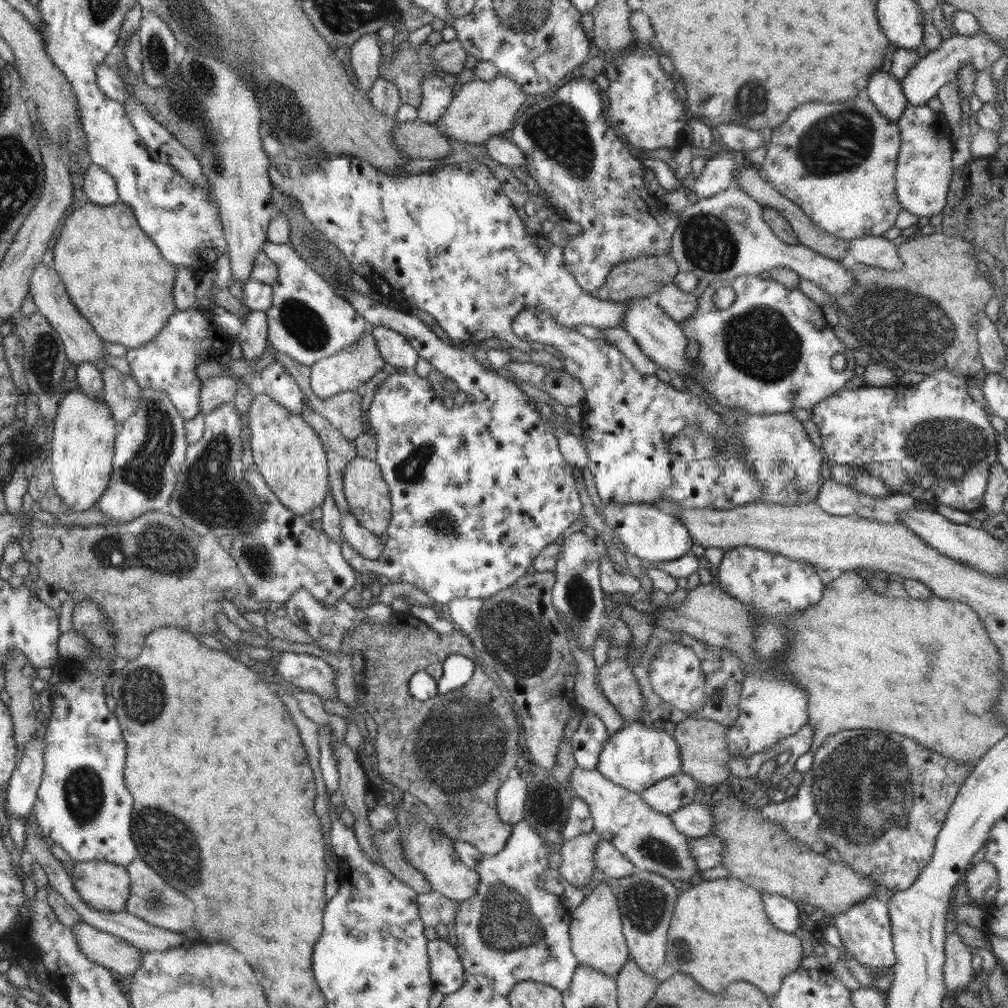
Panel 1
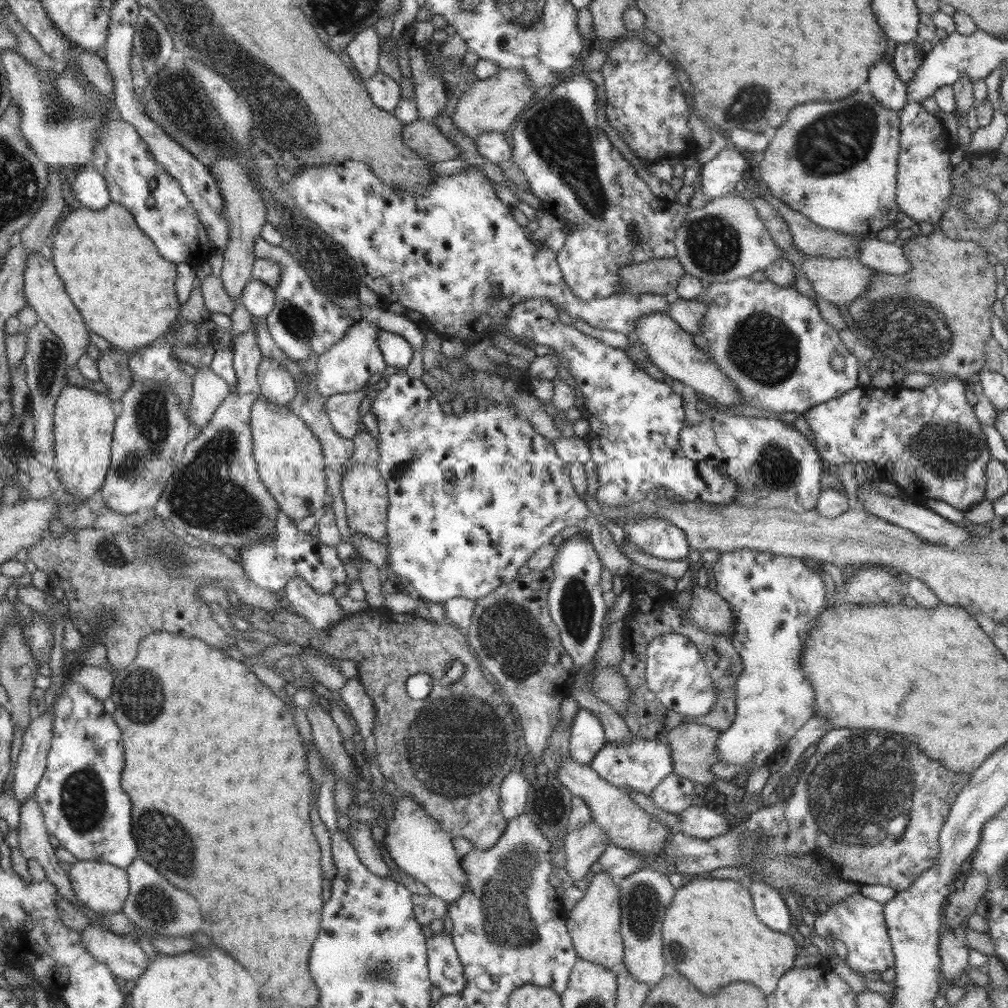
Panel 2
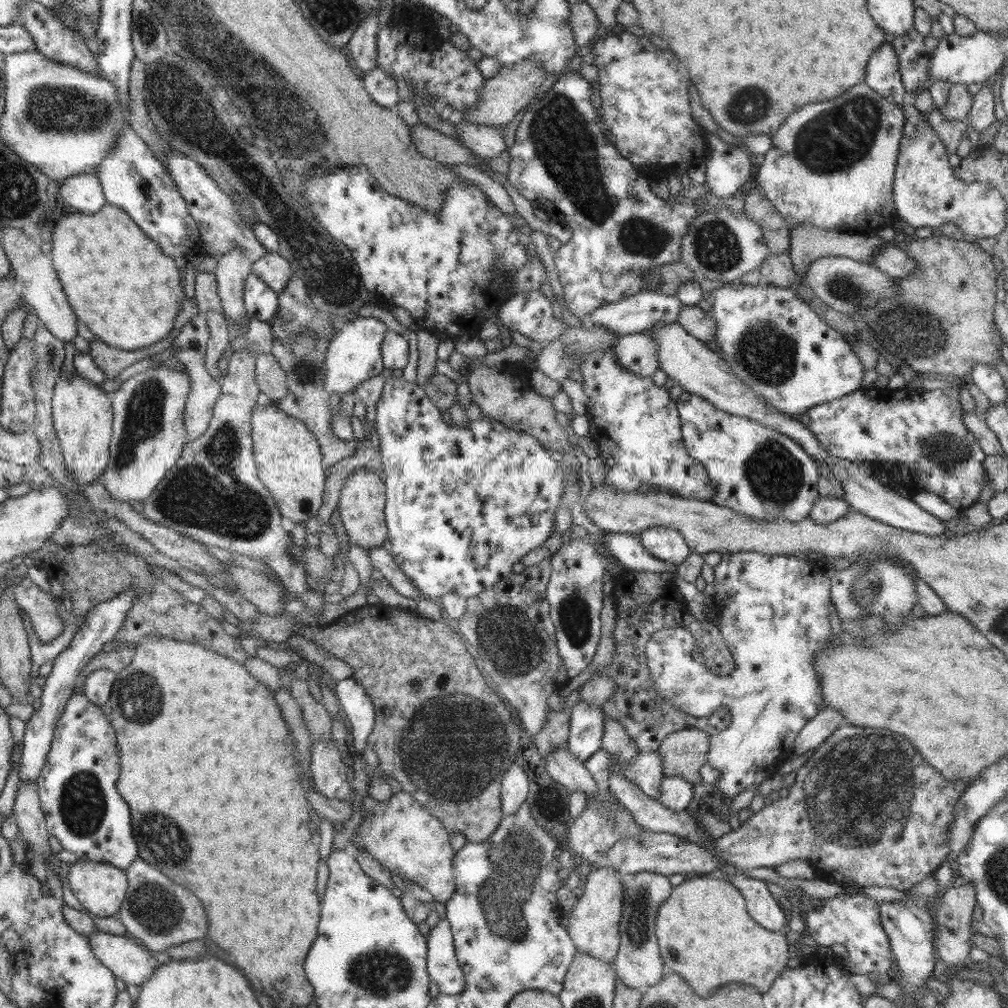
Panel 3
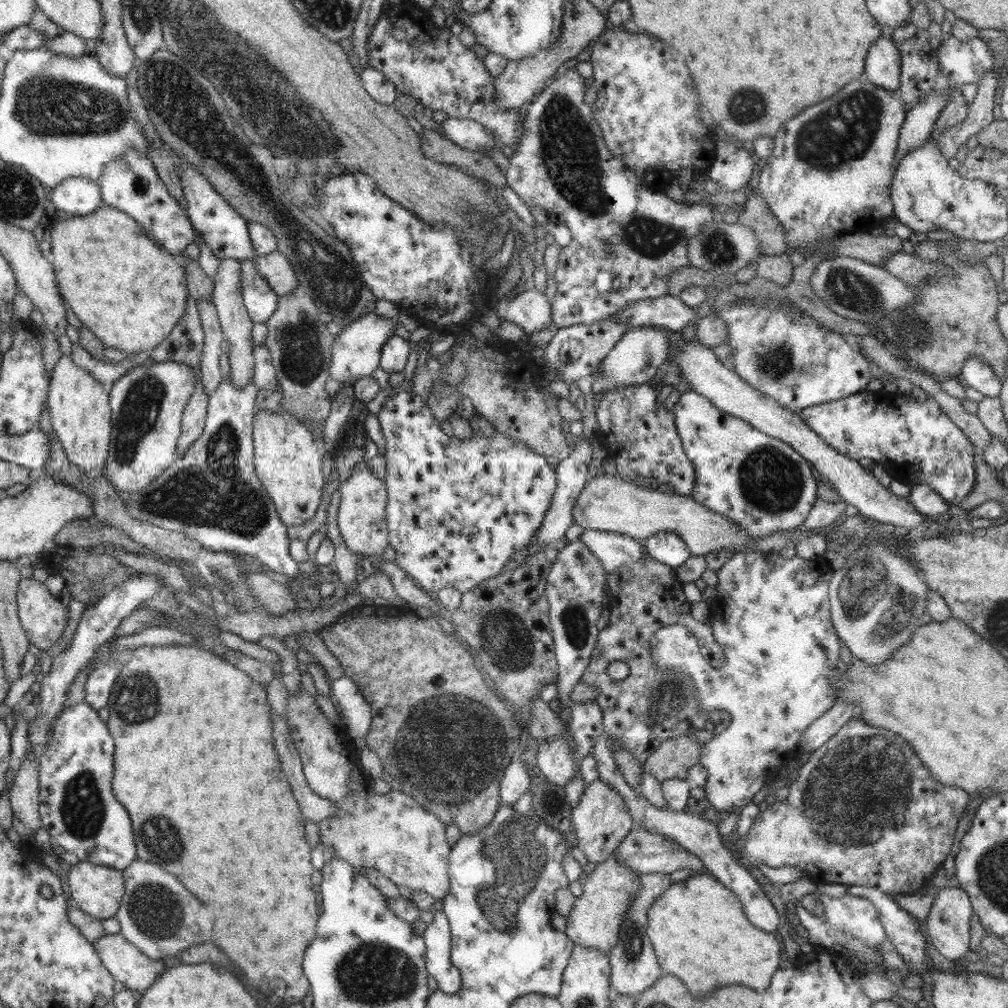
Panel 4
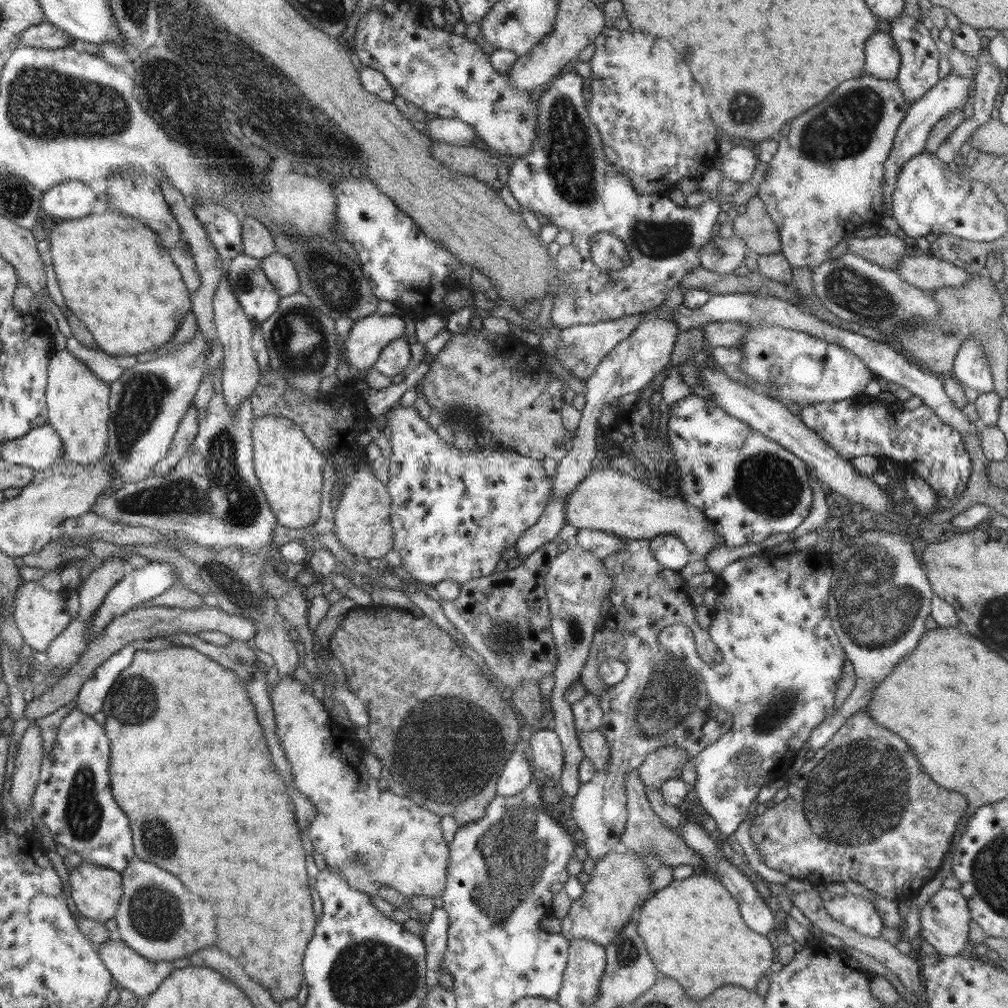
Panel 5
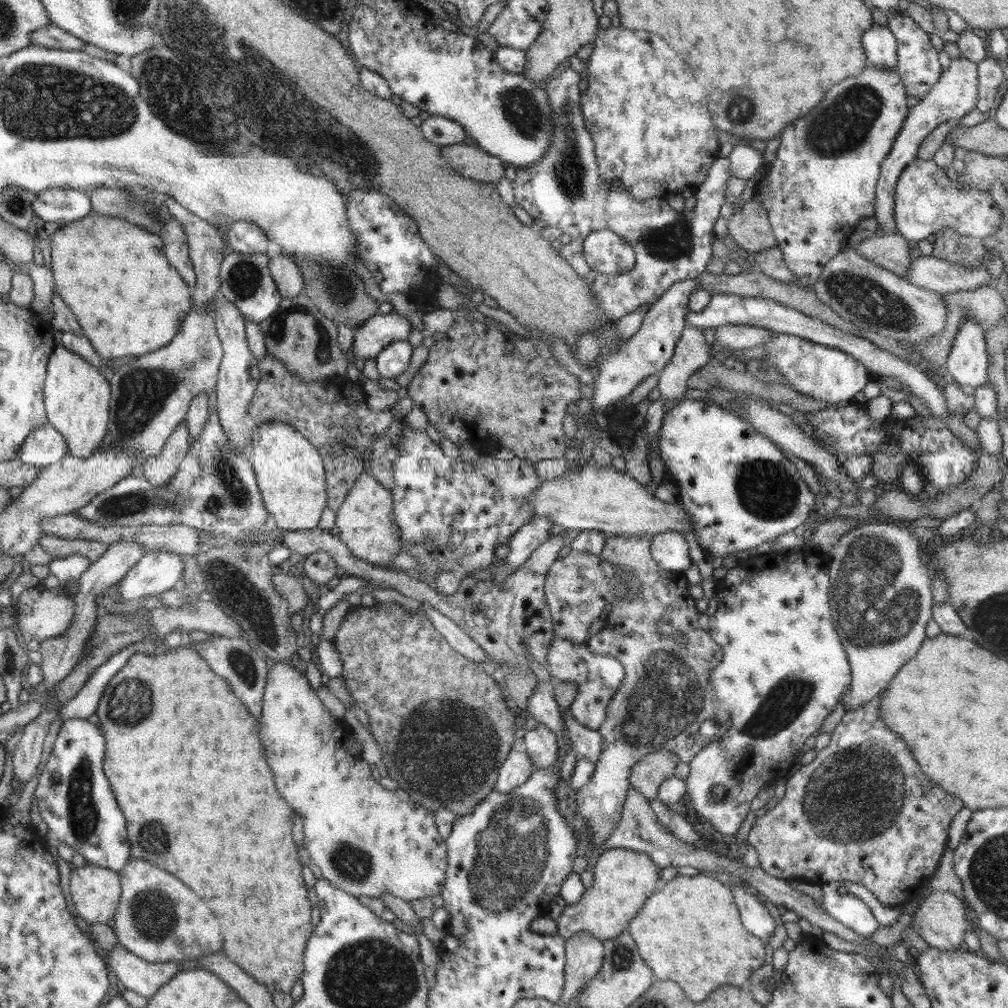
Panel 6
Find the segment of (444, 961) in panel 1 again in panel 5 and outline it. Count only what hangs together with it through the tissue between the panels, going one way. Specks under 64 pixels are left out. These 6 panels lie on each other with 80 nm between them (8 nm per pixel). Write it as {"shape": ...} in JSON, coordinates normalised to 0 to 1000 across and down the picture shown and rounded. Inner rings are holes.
{"shape":[[[440,900],[432,901],[428,905],[428,913],[424,916],[423,925],[420,927],[420,934],[424,942],[424,960],[433,962],[437,966],[435,978],[440,981],[449,979],[449,970],[445,966],[445,962],[441,962],[438,958],[443,943],[445,915],[446,912]]]}

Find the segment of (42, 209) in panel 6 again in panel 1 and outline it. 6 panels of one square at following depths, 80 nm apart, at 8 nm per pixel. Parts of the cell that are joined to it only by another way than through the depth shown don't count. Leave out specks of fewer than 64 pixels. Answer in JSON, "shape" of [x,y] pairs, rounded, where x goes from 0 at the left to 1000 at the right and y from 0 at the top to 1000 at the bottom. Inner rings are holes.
{"shape":[[[89,163],[81,181],[81,188],[87,199],[99,204],[111,203],[118,199],[115,180],[106,169],[96,163]]]}

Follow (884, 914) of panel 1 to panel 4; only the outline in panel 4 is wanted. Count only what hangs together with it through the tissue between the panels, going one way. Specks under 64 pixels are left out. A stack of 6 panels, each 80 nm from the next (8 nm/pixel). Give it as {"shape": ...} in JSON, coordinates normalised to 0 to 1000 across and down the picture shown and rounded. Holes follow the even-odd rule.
{"shape":[[[839,886],[837,889],[831,891],[825,891],[821,888],[813,888],[813,890],[818,901],[816,911],[812,911],[802,906],[794,897],[789,899],[792,913],[800,921],[800,925],[802,925],[802,934],[808,939],[819,942],[823,941],[826,937],[832,936],[839,940],[853,943],[859,951],[849,951],[847,955],[851,957],[854,964],[861,964],[862,962],[872,964],[871,960],[875,959],[868,958],[869,956],[876,955],[876,951],[871,950],[869,942],[872,937],[875,937],[880,932],[880,927],[874,918],[868,899],[860,891],[849,890],[843,886]],[[859,956],[863,956],[861,963]]]}

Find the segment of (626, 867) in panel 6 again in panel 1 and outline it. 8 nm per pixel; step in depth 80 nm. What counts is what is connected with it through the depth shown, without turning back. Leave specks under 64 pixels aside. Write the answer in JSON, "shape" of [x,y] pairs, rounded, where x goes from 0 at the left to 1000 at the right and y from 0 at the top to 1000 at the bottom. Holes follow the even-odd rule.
{"shape":[[[595,875],[591,882],[582,884],[576,897],[566,906],[564,926],[566,941],[575,957],[586,958],[608,971],[624,951],[624,942],[618,928],[616,905],[610,884]]]}

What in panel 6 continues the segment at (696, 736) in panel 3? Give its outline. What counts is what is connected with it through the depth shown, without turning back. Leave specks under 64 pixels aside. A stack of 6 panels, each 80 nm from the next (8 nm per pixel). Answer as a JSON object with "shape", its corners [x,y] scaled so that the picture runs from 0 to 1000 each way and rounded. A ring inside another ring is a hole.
{"shape":[[[653,744],[640,749],[635,756],[627,760],[623,770],[624,781],[634,784],[645,796],[652,792],[655,778],[663,772],[670,771],[670,768],[671,750],[663,744]]]}

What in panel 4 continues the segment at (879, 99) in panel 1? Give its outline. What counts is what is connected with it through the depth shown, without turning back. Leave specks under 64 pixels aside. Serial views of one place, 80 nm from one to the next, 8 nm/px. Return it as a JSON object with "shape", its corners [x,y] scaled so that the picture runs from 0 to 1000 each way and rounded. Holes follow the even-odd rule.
{"shape":[[[873,37],[865,42],[859,56],[859,75],[873,87],[890,91],[894,74],[894,55],[884,38]]]}

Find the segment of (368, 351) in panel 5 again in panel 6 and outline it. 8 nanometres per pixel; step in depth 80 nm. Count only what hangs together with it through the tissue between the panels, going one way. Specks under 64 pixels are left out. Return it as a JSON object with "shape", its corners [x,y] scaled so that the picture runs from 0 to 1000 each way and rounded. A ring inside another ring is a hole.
{"shape":[[[389,309],[387,312],[372,312],[359,319],[352,327],[350,348],[361,359],[373,355],[384,342],[394,338],[405,338],[409,323],[403,314]]]}

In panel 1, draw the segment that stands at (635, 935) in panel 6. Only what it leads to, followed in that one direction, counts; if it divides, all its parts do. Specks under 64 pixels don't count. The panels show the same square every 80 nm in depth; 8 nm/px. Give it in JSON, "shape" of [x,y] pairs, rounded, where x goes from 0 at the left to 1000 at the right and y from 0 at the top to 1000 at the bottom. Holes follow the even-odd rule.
{"shape":[[[727,870],[716,873],[696,874],[689,879],[682,878],[674,886],[665,912],[660,952],[671,962],[685,966],[702,984],[714,984],[724,974],[740,972],[752,978],[763,990],[774,982],[776,971],[795,959],[796,935],[788,926],[770,921],[758,905],[758,898],[752,883]]]}

